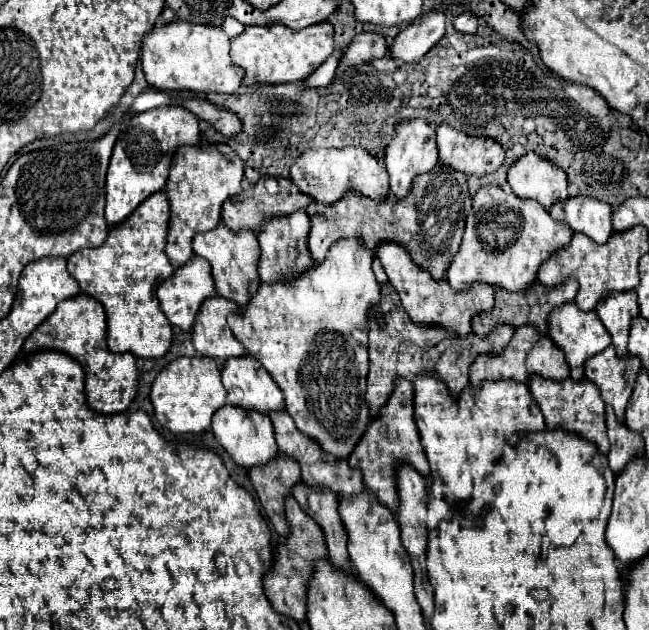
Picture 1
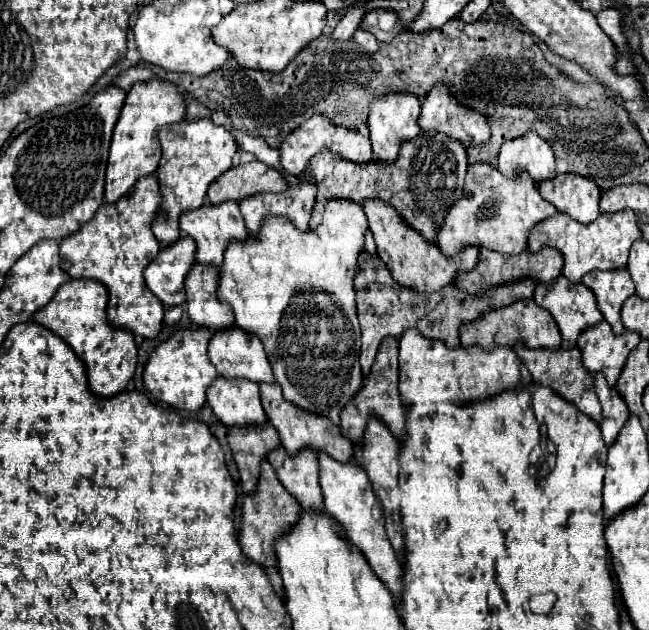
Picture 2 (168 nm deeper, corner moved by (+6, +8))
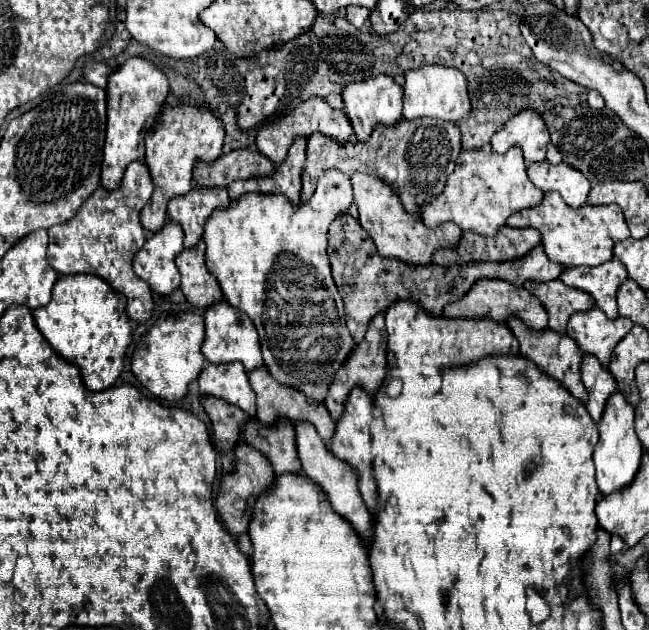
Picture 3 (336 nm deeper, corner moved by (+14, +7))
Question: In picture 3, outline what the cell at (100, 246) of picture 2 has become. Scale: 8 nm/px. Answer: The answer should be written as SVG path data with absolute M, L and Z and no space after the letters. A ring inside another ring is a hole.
M132 163L128 165L118 189L96 189L78 209L76 217L48 229L48 263L52 269L64 275L88 273L108 281L118 295L126 297L126 315L134 323L146 323L154 305L150 287L132 271L132 259L146 243L146 233L140 223L140 209L148 203L152 191L154 183L150 179L148 167L144 163Z

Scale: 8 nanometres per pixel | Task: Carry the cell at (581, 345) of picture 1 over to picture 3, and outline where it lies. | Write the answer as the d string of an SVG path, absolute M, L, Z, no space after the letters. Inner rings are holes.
M562 279L536 283L532 295L536 295L548 311L548 327L556 333L566 333L566 323L574 313L584 313L594 307L592 295L564 285Z

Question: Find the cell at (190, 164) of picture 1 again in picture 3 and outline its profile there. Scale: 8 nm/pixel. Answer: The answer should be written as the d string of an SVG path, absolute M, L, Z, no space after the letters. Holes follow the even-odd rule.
M180 101L178 107L164 105L160 119L156 119L156 127L146 133L146 165L150 169L154 181L154 193L150 201L140 211L142 227L148 233L156 233L166 225L166 205L170 199L178 195L190 193L192 171L198 161L212 163L222 155L224 145L224 127L218 117L208 107L196 107Z

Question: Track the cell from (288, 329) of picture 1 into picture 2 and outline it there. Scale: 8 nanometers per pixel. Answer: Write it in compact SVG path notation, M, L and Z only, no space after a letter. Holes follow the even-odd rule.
M330 198L324 208L324 220L316 230L298 230L288 218L268 216L262 222L260 234L248 240L234 240L224 250L224 260L218 278L218 298L228 302L236 316L236 326L256 334L274 370L276 382L282 386L284 398L296 406L326 414L334 424L340 422L342 406L358 394L362 386L360 370L360 326L356 320L354 274L358 256L364 250L366 216L360 204L348 198Z

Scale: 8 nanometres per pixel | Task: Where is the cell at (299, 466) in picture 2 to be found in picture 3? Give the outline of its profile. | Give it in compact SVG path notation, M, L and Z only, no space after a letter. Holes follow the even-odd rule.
M252 419L252 423L248 423L248 427L244 429L244 441L270 461L274 475L302 471L296 449L294 423L280 423L280 427L264 427L258 419Z

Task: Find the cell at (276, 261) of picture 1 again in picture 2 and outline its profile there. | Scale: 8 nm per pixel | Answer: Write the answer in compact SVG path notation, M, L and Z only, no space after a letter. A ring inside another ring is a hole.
M302 180L300 186L290 188L280 194L254 194L252 198L244 198L240 202L240 212L246 220L246 228L250 234L258 234L264 216L278 214L292 220L292 224L300 230L308 230L308 220L312 214L316 198L316 182Z

